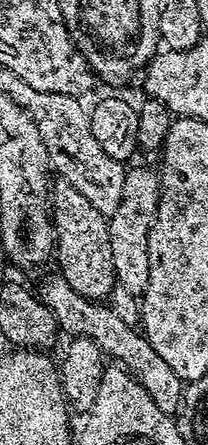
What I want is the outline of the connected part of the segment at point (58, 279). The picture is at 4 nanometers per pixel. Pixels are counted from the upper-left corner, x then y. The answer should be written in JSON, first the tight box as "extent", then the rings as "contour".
{"extent":[37,271,185,414],"contour":[[[58,271],[47,273],[40,279],[37,296],[41,303],[45,303],[45,307],[49,307],[49,311],[53,311],[53,319],[64,334],[67,332],[71,337],[93,339],[93,343],[97,343],[97,347],[102,349],[108,358],[114,359],[134,377],[145,395],[149,395],[149,399],[153,399],[153,403],[157,403],[161,411],[178,414],[179,405],[183,402],[185,383],[170,370],[165,359],[161,359],[161,355],[153,351],[147,338],[136,326],[134,329],[121,314],[114,313],[107,303],[91,301],[85,295],[77,295],[77,291],[69,287],[69,283]]]}

